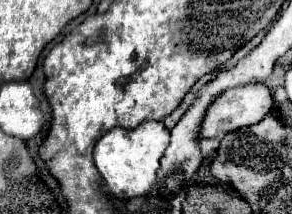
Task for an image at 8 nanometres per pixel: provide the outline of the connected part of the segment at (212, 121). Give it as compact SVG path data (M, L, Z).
M251 83L251 85L239 85L239 87L231 87L229 91L223 91L221 95L217 95L211 103L211 107L207 107L205 117L201 121L201 139L207 137L221 137L233 129L241 129L241 127L249 127L255 125L259 119L263 119L273 105L273 97L267 85L261 83Z

